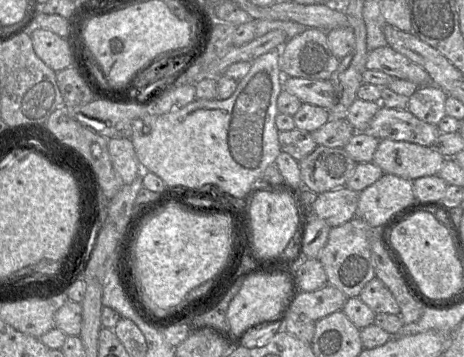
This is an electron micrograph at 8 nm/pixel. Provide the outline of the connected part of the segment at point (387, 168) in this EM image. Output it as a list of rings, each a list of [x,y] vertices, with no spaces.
[[[379,140],[372,163],[379,166],[384,174],[392,174],[413,181],[438,175],[445,157],[431,147],[415,143]]]

